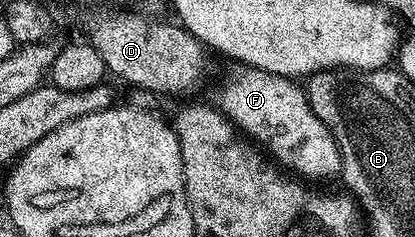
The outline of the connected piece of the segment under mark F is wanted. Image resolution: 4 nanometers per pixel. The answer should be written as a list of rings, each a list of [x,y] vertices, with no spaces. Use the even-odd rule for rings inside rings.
[[[239,65],[219,87],[218,110],[248,140],[254,141],[280,168],[307,179],[331,179],[340,174],[341,157],[337,141],[313,113],[306,90],[294,78],[265,73],[256,67]]]

